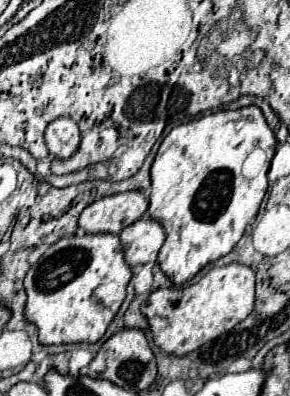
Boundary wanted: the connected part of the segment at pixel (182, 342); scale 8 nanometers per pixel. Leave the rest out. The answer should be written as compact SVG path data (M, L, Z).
M230 263L224 267L212 267L198 283L180 289L156 289L142 303L140 311L148 319L154 345L168 355L184 357L244 321L252 313L252 307L254 271L246 265Z

